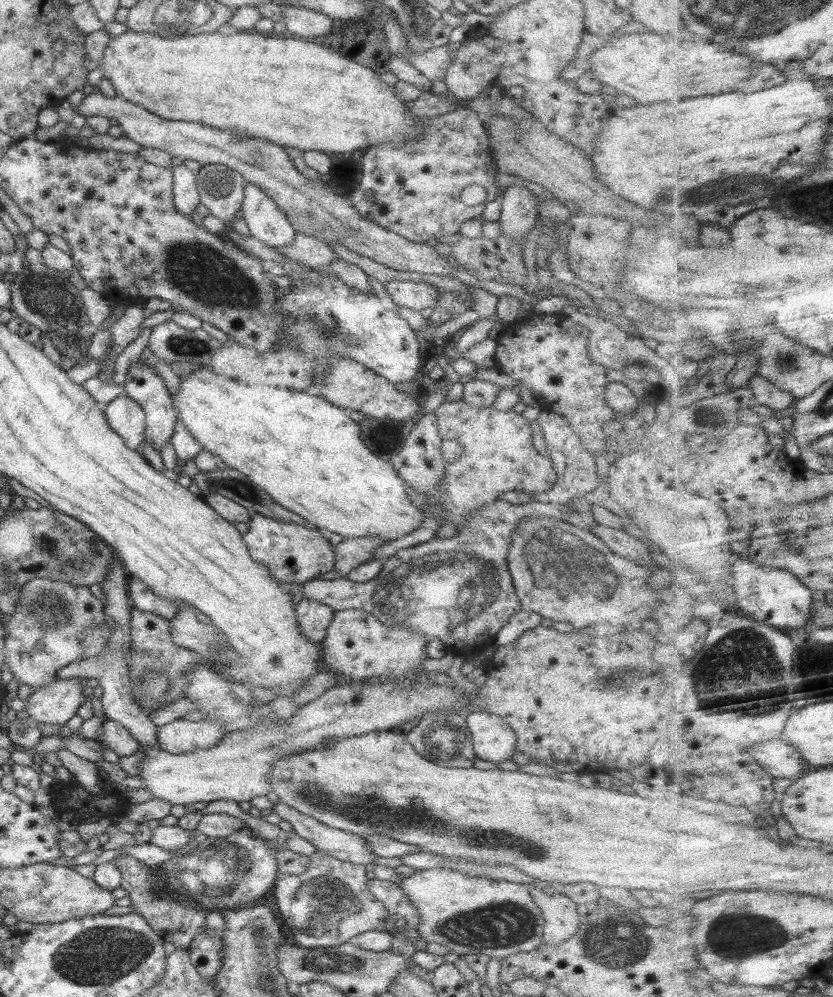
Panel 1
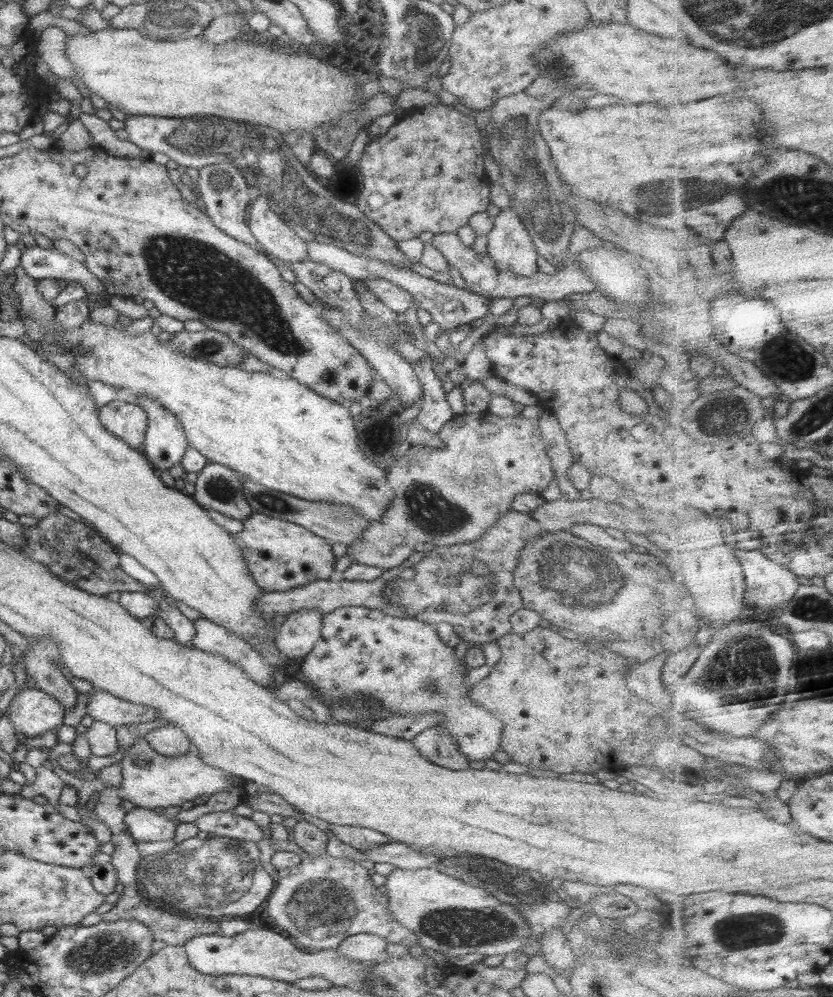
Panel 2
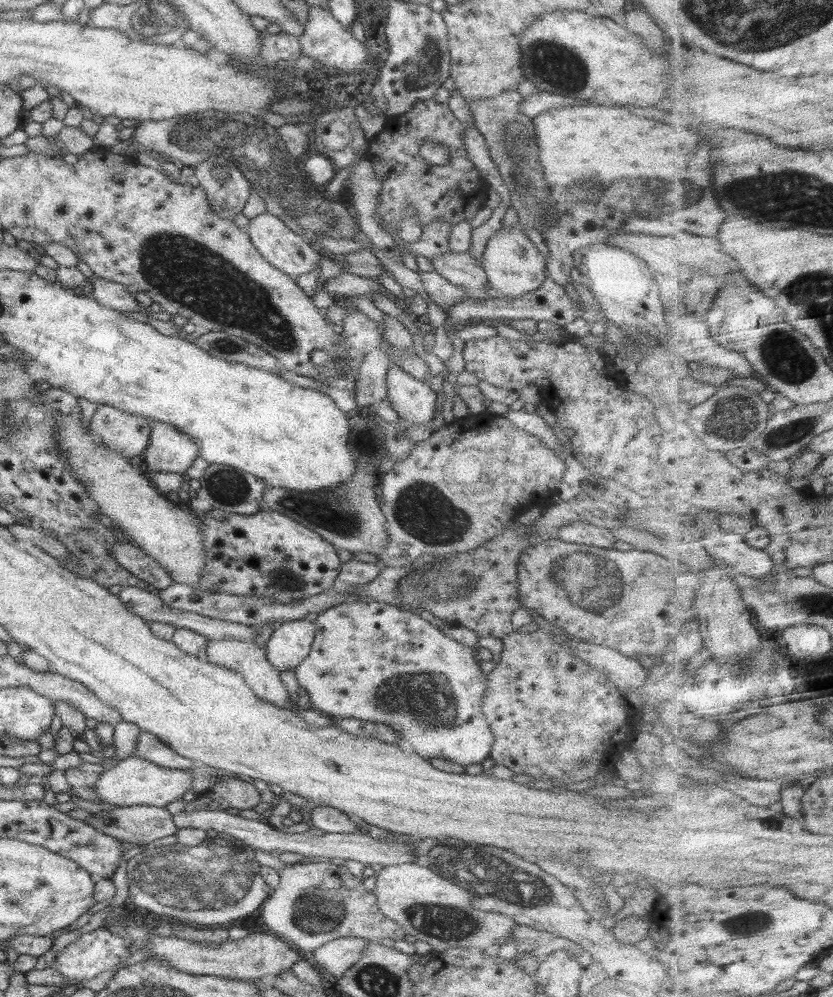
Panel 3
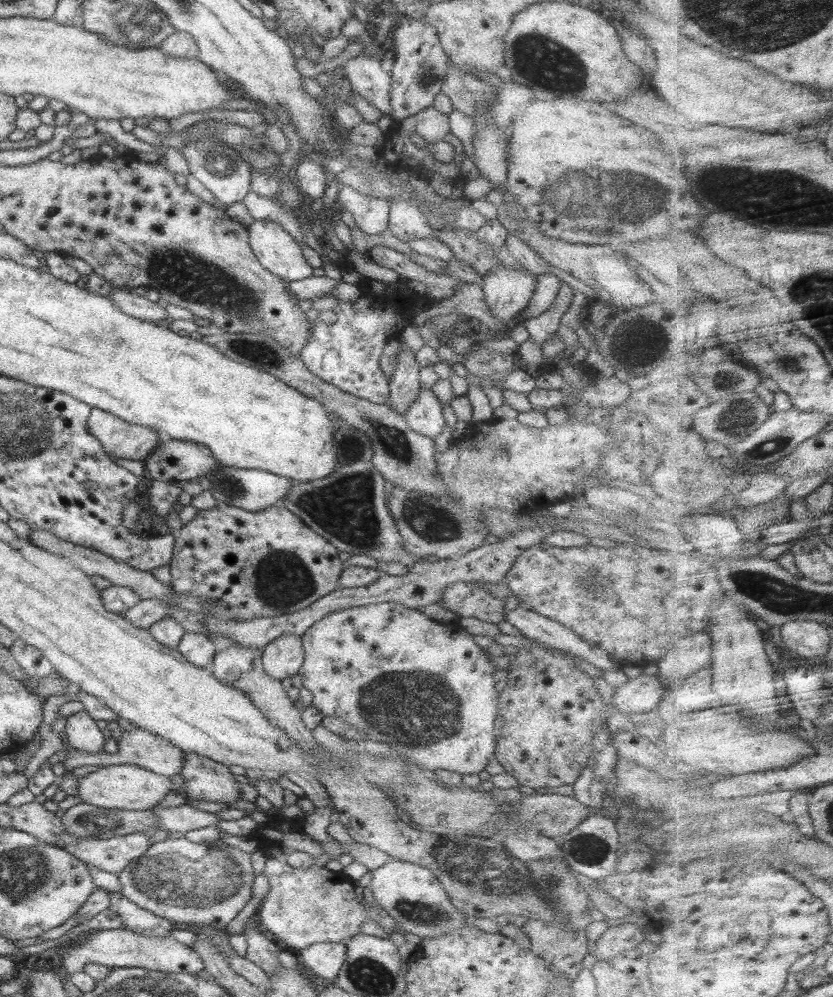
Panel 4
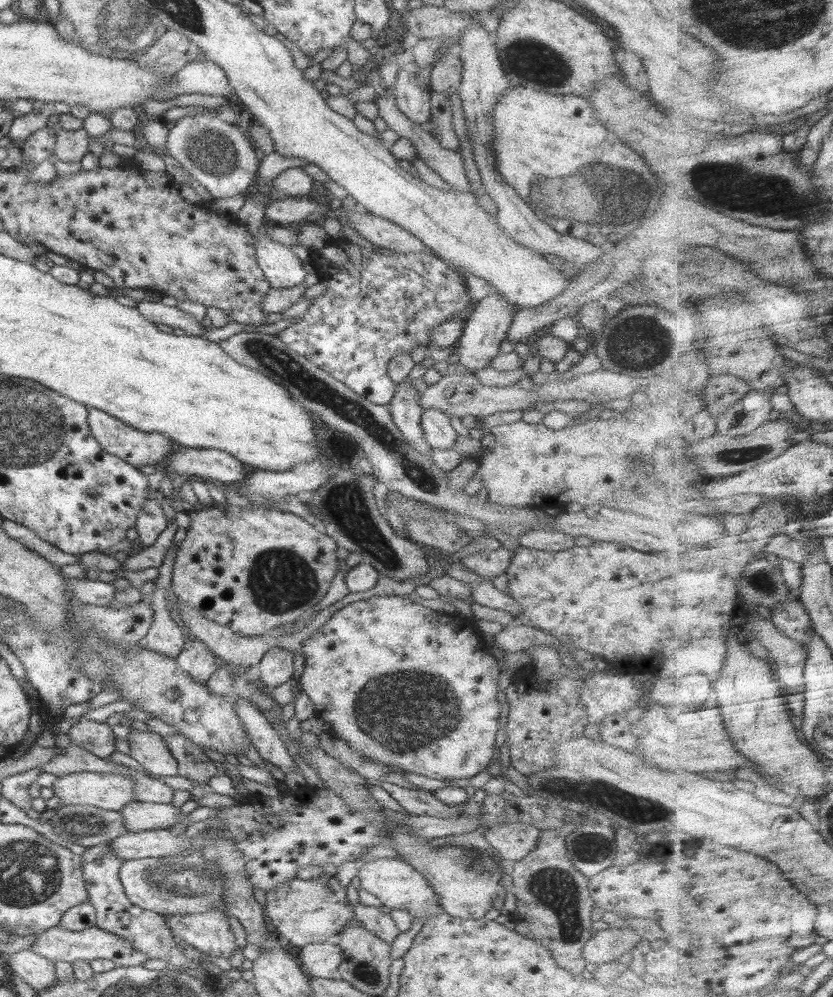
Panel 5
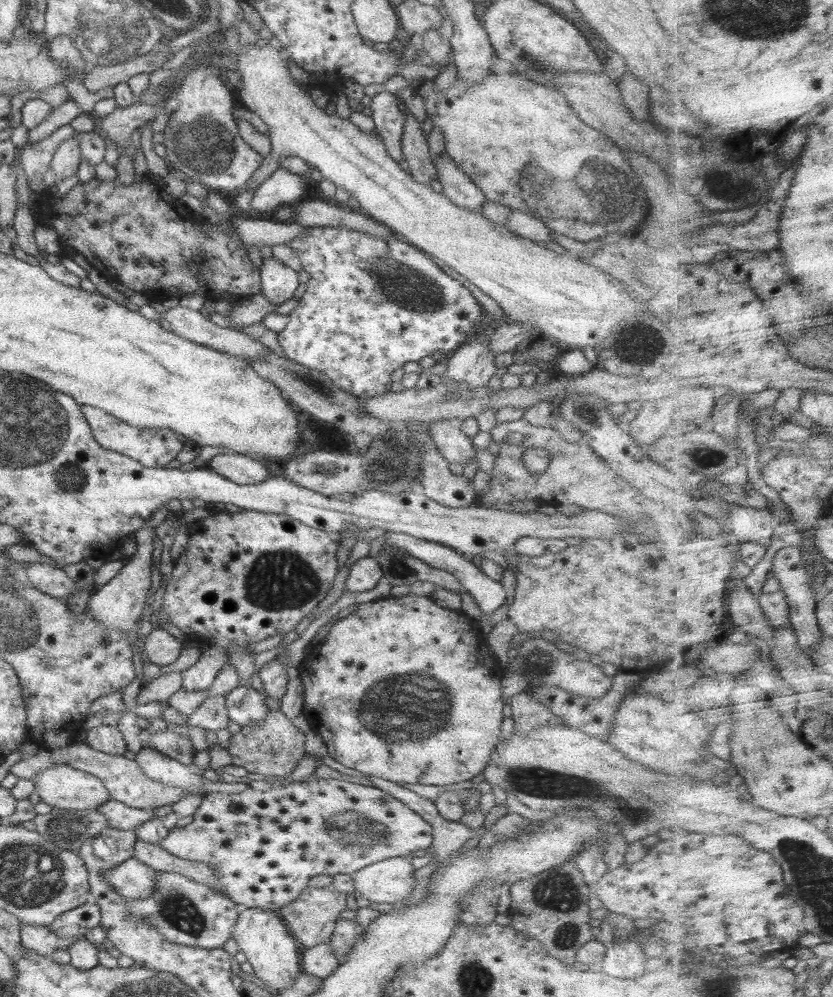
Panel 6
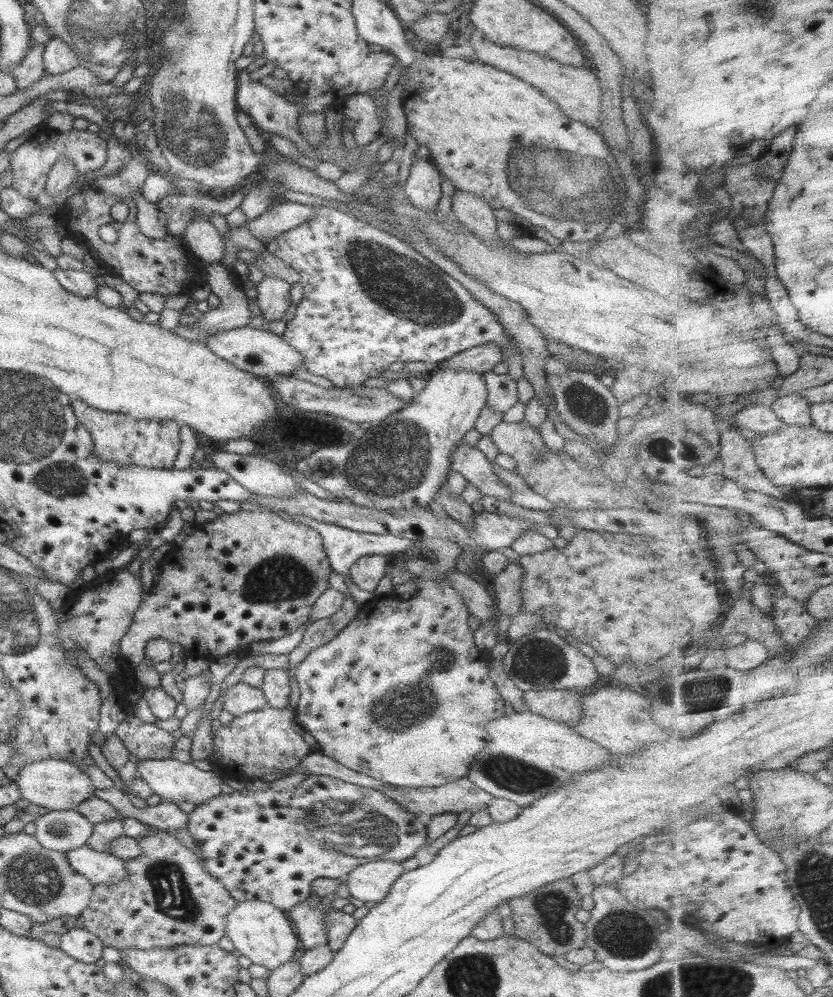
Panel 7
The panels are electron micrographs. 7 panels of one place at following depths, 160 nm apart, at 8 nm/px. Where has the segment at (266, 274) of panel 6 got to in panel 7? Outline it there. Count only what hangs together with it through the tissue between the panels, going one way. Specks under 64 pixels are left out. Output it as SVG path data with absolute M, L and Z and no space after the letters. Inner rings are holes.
M264 278L256 287L257 303L262 311L262 320L266 322L284 321L286 310L291 305L291 285L280 278Z

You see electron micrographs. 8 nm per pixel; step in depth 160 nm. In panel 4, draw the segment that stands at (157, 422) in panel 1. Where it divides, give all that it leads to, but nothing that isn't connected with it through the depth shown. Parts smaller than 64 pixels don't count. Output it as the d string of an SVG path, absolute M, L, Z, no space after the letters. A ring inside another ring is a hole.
M168 439L156 445L152 452L144 459L146 476L151 480L180 481L196 480L200 475L208 476L219 462L213 457L211 450L203 444L186 440Z

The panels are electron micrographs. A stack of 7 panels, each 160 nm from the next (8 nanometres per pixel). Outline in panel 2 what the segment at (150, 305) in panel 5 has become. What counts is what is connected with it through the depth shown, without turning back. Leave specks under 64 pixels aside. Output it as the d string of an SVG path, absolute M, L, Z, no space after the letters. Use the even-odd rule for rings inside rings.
M26 247L20 258L20 265L36 282L42 279L75 281L82 285L88 295L97 294L110 298L104 284L87 270L86 264L76 262L70 256L58 252L55 247Z

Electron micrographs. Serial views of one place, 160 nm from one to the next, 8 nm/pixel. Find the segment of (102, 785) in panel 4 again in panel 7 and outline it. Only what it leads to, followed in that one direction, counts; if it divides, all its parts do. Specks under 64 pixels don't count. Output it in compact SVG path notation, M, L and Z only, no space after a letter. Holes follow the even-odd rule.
M54 758L24 765L13 783L16 784L22 800L27 800L37 807L47 808L48 811L75 810L80 803L93 796L95 788L88 774L68 762Z

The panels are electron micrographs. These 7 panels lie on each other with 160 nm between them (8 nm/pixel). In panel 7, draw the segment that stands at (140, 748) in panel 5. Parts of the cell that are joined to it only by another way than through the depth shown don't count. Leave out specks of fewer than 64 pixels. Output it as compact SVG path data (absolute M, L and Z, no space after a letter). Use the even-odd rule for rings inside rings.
M175 759L162 760L138 760L137 776L142 778L154 794L161 798L161 801L172 802L192 802L194 806L200 806L216 796L222 794L222 781L224 778L213 771L204 772L192 764L184 764Z

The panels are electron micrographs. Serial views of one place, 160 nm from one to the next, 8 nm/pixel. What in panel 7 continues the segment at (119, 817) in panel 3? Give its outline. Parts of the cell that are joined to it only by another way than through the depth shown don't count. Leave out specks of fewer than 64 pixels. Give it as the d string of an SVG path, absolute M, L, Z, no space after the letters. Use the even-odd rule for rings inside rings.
M75 810L50 811L34 821L34 838L50 850L68 852L87 844L93 824Z

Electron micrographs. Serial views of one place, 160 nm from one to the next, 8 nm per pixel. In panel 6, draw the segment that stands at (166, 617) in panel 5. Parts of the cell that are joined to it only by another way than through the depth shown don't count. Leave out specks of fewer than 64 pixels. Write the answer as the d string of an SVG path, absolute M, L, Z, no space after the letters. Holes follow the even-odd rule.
M162 628L152 629L144 641L143 649L149 662L160 667L172 664L180 656L184 646L180 640L172 637L172 634Z

